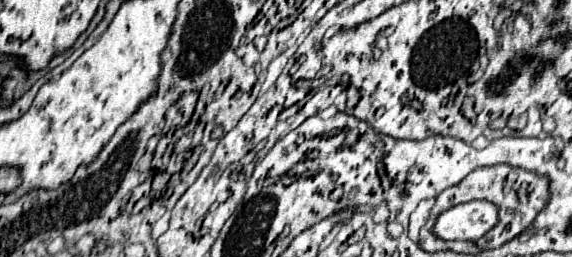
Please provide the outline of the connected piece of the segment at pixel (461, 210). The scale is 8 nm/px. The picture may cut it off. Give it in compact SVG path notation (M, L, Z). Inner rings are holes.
M472 200L444 210L432 232L440 240L478 240L498 222L496 206L492 202Z

